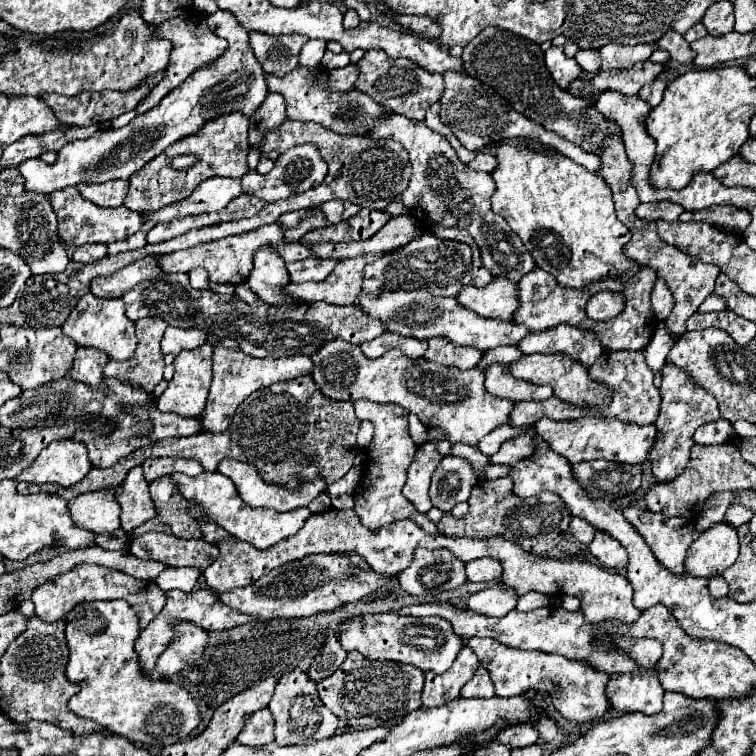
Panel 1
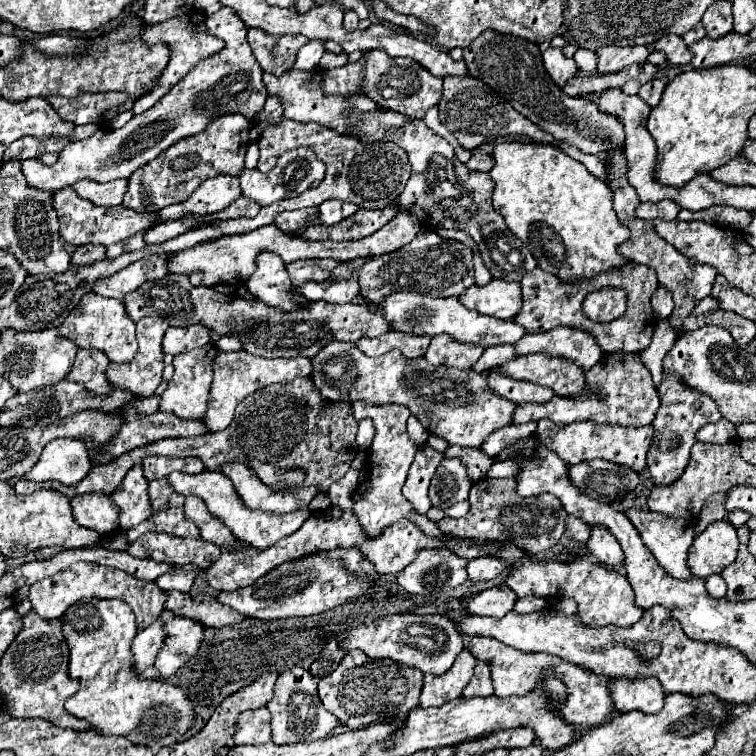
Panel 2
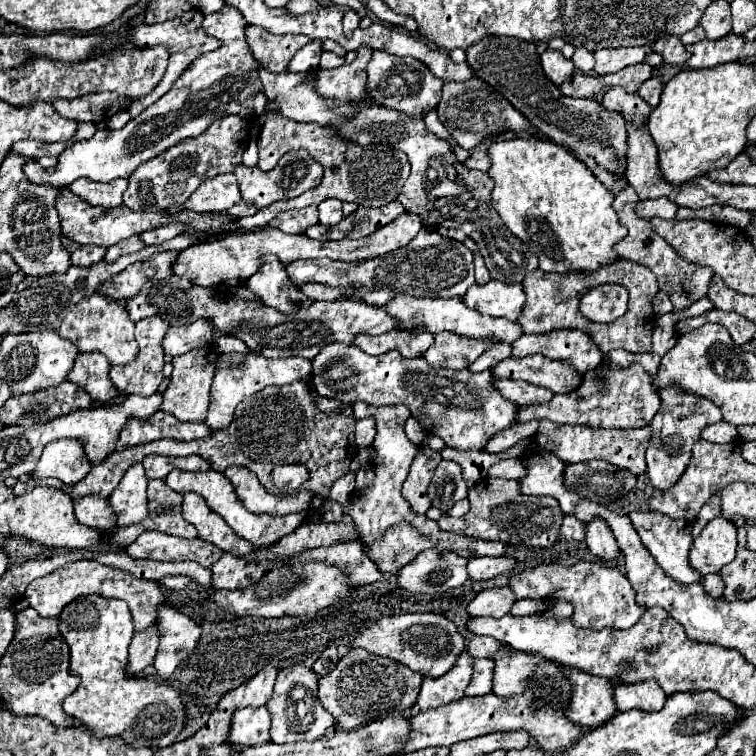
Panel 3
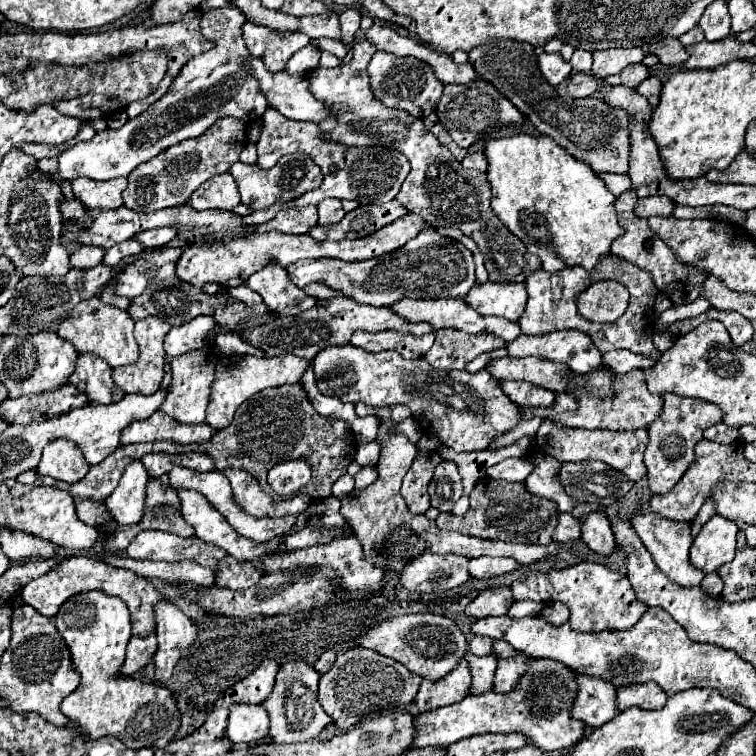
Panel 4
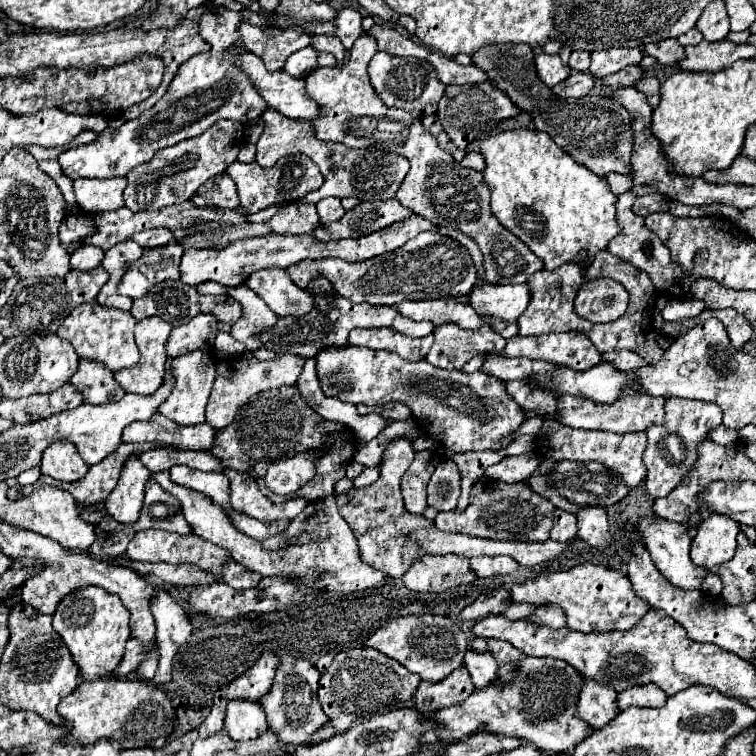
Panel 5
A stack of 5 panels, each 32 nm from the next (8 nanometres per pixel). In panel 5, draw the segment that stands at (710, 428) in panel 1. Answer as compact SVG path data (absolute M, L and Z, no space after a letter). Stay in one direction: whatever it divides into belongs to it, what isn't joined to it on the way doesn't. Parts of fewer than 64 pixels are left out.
M720 424L718 428L714 428L714 430L708 432L708 440L716 442L716 444L722 444L722 446L728 446L730 442L736 442L738 440L738 430L726 428L724 424Z

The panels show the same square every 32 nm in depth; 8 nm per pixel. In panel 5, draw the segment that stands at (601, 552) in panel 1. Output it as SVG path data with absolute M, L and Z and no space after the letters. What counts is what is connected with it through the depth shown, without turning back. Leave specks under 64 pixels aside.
M588 506L578 512L578 536L592 548L606 550L612 542L606 510L600 506Z

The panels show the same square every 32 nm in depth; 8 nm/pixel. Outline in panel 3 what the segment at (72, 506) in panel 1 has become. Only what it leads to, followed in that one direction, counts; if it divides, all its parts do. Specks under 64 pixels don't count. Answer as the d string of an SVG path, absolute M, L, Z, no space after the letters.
M82 496L74 498L74 514L80 524L94 530L110 530L116 526L116 514L108 502L108 498L98 496Z

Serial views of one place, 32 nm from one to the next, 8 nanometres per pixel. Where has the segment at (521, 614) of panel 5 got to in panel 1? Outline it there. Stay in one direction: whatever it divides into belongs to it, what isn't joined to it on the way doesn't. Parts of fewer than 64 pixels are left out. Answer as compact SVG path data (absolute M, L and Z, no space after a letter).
M528 592L526 596L520 596L516 610L520 610L520 612L530 612L530 610L536 610L536 608L544 608L544 606L550 604L550 598L552 598L550 594Z

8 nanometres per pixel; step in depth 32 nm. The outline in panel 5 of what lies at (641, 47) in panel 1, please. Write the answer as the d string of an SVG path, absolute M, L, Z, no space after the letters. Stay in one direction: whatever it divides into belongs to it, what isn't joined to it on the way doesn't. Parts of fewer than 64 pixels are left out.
M614 48L614 50L600 50L592 52L592 64L590 74L594 78L604 78L608 74L614 74L622 70L624 66L638 64L642 60L644 52L640 48Z

